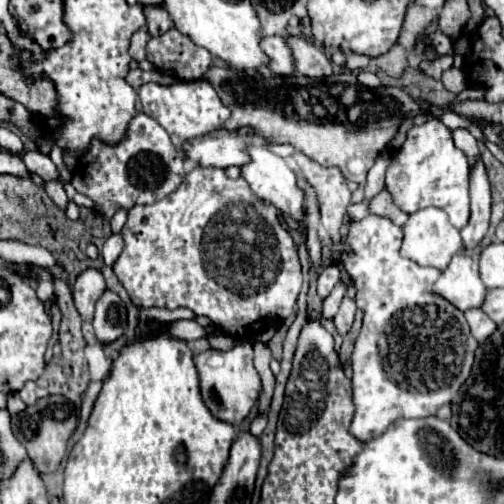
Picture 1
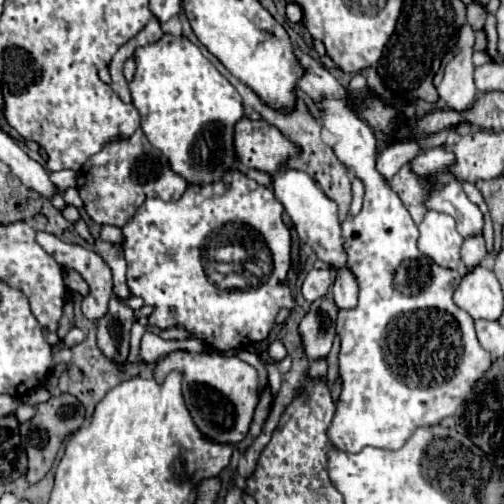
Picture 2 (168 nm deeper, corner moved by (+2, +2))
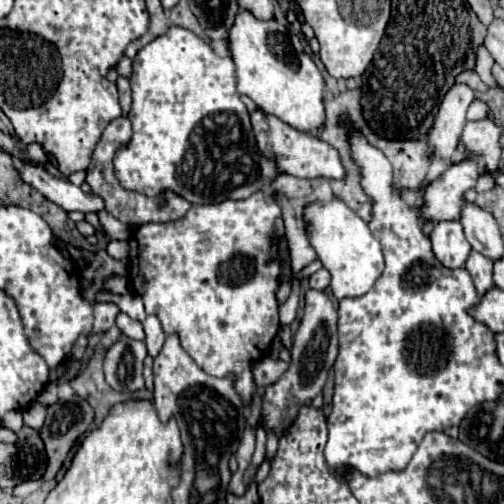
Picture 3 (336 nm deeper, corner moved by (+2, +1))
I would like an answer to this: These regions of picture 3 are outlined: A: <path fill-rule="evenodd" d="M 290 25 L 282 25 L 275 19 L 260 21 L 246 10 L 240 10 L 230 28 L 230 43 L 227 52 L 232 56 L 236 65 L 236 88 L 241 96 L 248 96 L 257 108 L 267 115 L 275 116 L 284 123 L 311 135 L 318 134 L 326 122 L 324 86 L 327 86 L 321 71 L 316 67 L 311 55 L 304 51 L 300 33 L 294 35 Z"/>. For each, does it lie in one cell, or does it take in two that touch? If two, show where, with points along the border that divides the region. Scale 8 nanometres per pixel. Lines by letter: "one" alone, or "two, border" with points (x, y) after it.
A: one

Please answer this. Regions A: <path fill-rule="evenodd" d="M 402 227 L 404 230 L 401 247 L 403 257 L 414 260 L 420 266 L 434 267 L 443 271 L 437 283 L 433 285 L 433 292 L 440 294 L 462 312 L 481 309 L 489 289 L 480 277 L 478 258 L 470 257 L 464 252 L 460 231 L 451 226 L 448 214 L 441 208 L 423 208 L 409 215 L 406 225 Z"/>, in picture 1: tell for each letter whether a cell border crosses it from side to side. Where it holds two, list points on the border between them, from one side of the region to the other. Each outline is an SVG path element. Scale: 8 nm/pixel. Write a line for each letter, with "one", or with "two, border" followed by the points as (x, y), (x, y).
A: two, border (463, 252), (458, 252), (443, 271)

